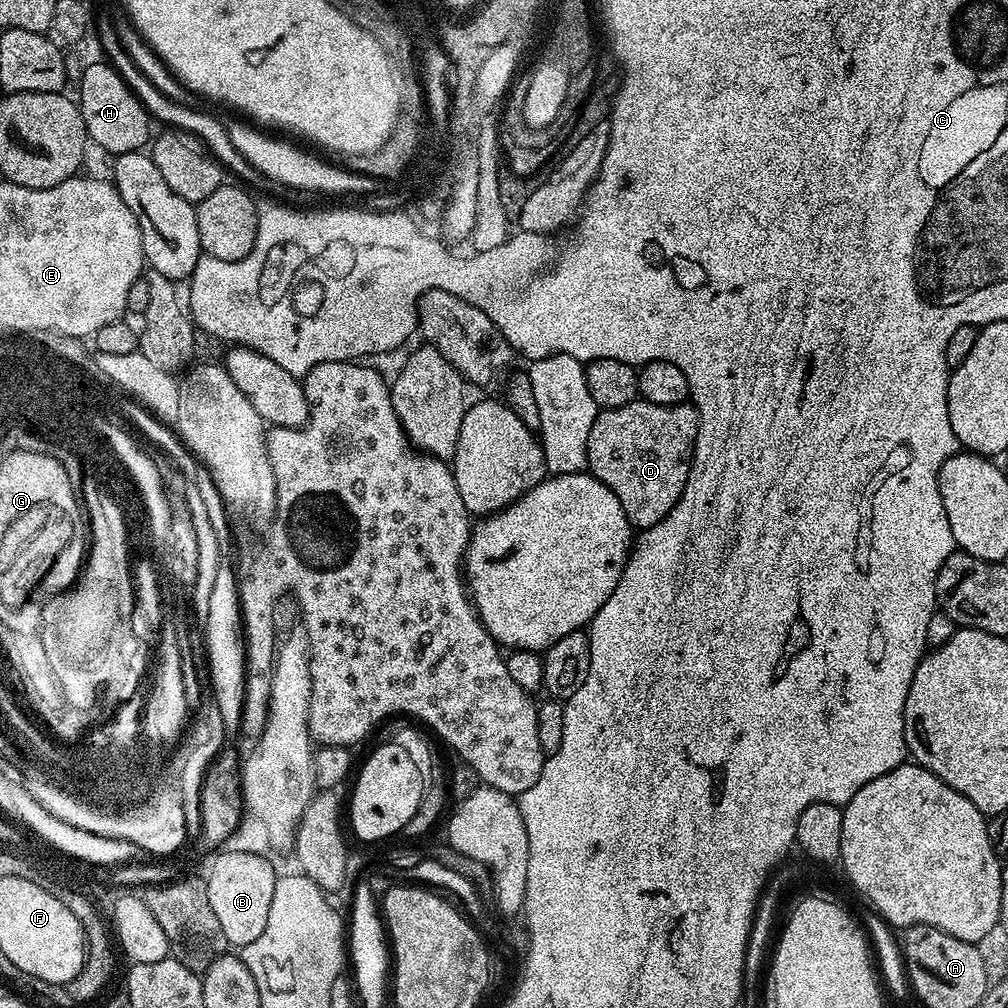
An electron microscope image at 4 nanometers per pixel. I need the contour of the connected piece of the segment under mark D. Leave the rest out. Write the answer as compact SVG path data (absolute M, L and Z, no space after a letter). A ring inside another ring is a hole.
M639 398L626 406L597 411L588 440L587 471L622 502L633 529L662 522L682 498L692 472L700 415L691 403L658 406Z

